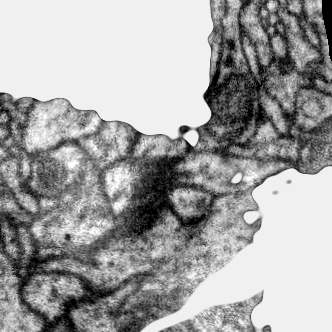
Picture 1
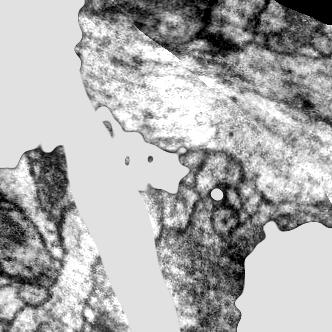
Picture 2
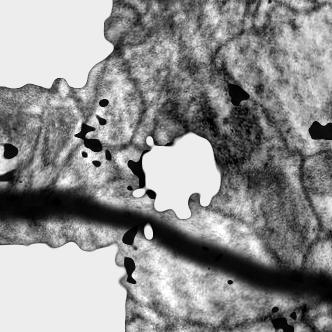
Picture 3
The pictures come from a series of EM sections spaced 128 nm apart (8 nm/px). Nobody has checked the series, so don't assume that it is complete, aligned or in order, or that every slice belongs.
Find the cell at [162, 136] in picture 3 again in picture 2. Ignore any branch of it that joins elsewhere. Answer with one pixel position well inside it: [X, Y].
[223, 219]

